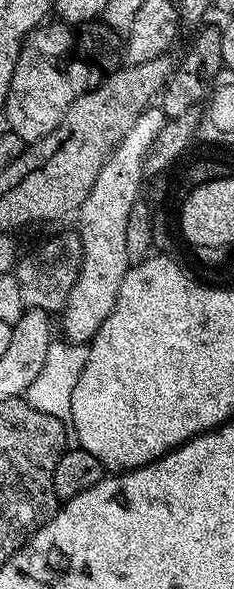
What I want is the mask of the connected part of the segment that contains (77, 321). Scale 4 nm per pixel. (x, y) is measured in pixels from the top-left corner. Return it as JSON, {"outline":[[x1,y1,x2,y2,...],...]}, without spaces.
{"outline":[[150,106,138,114,134,126,126,130,126,138,122,138,122,142,102,166,94,181,94,190,90,190,86,202,82,202,78,213,78,231,84,257,74,282,74,290,70,290,70,298,62,313,63,335,74,344,95,341,102,322,110,310,114,310,122,278,130,267,126,254,126,214,130,214,130,206,134,206,141,195,140,180,145,179,144,159,150,146,154,146,154,138,158,138,158,130,162,130,165,119,164,109,159,106]]}

